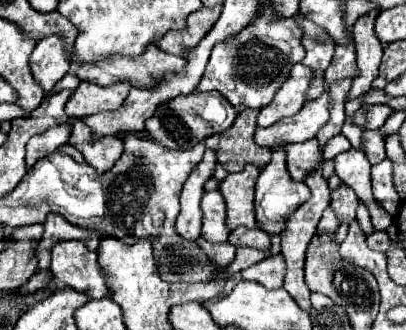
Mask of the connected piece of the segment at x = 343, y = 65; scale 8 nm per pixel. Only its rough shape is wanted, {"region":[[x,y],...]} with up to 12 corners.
{"region":[[335,46],[325,82],[355,78],[355,46]]}

